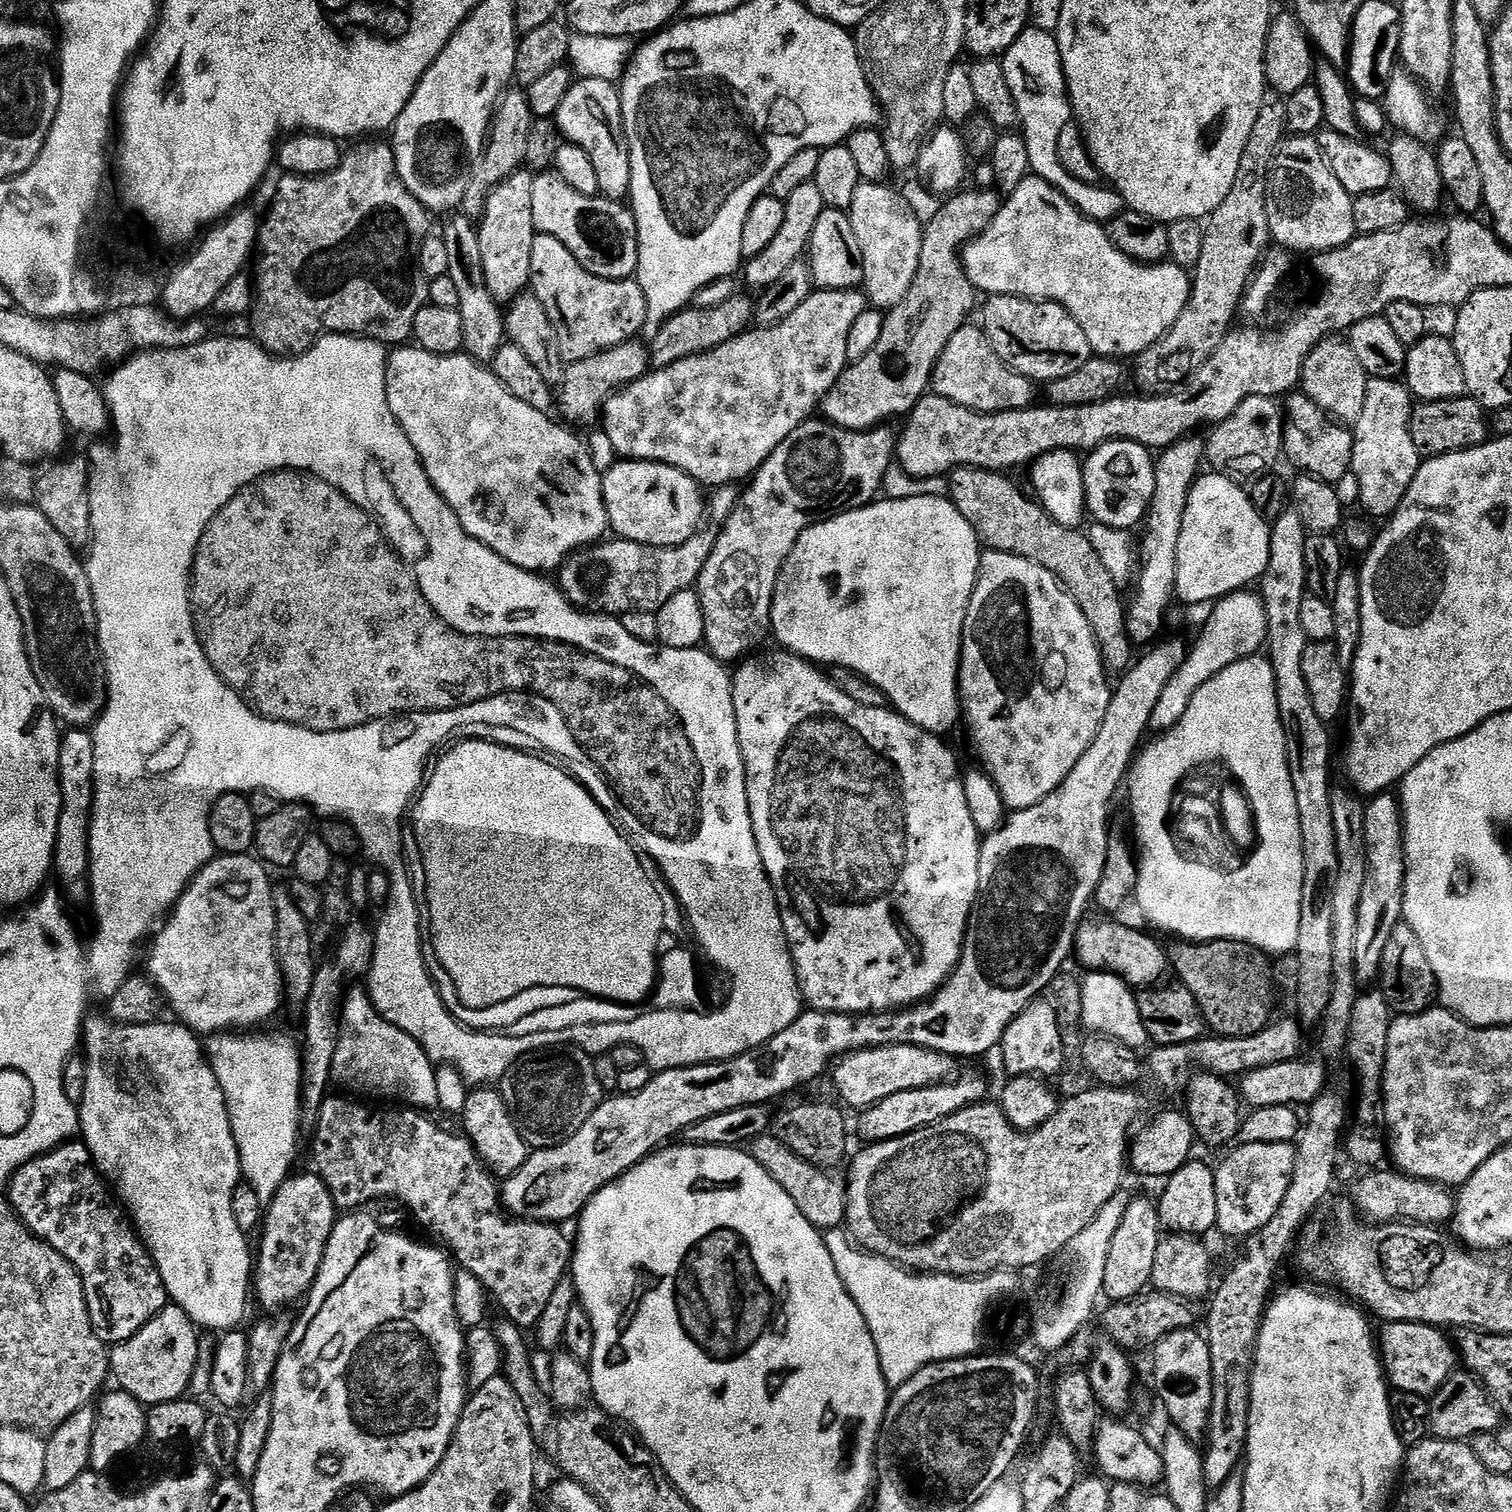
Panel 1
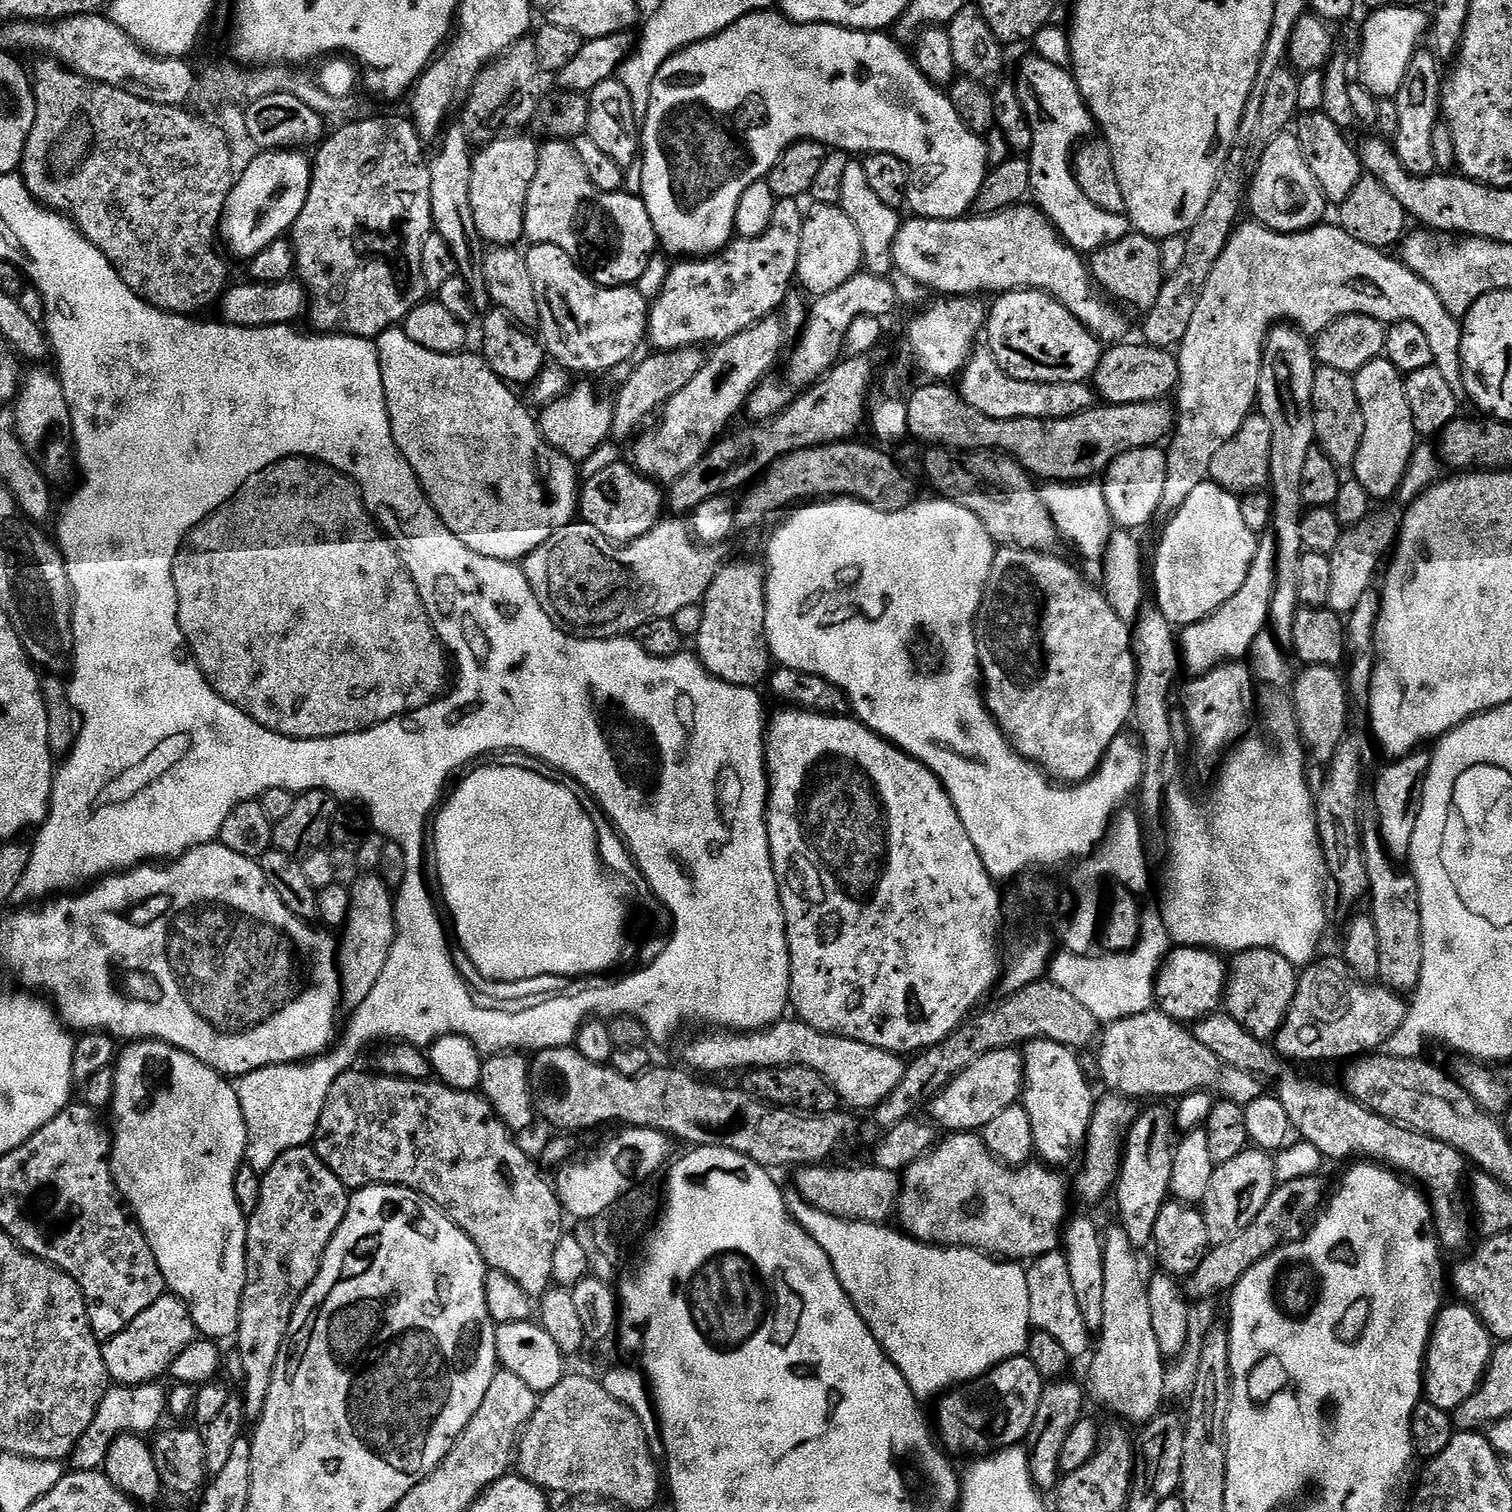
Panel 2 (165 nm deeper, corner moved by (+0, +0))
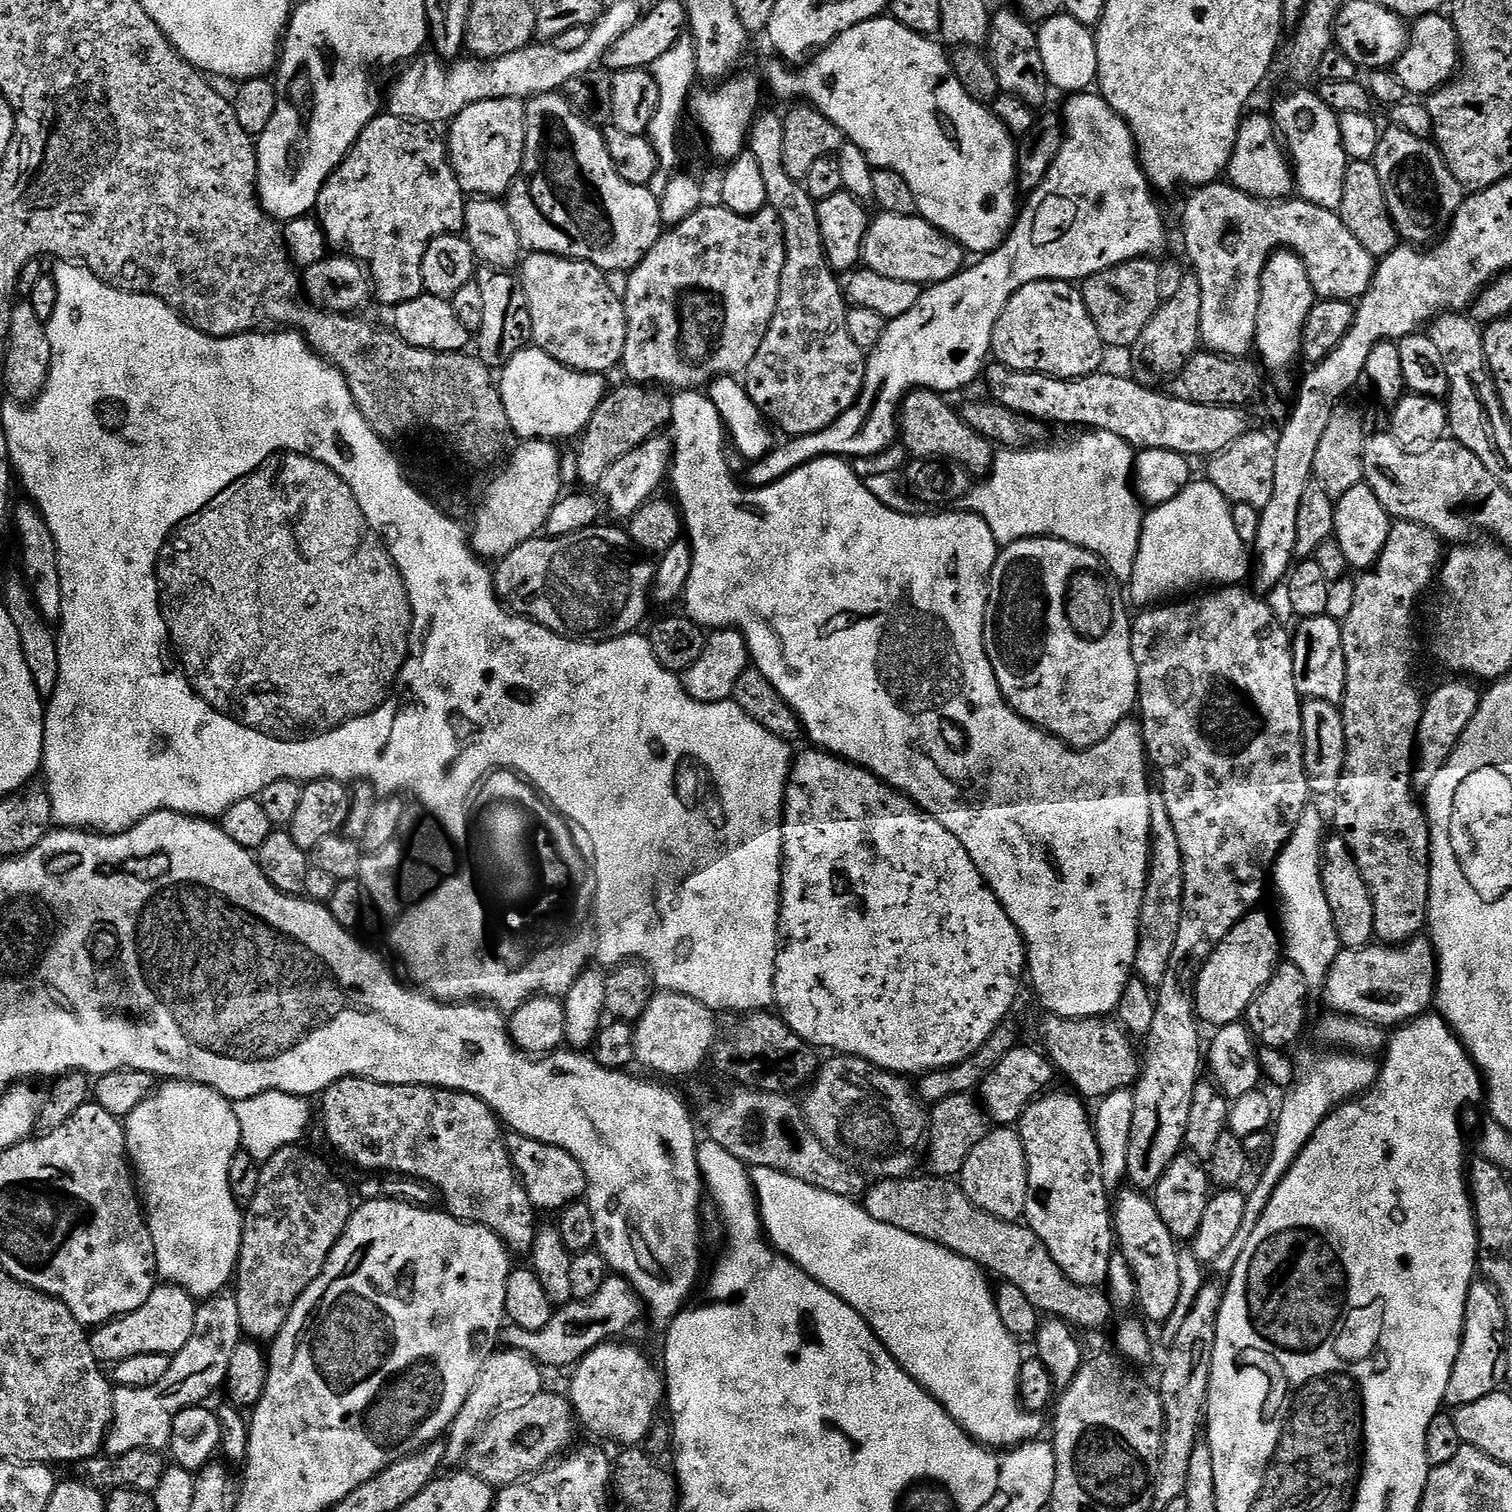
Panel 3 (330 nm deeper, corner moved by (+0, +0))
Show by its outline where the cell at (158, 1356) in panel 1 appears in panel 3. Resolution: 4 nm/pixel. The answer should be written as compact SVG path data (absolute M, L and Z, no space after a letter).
M161 1283L146 1298L138 1310L125 1316L109 1320L99 1325L91 1333L92 1353L101 1365L115 1366L126 1358L134 1358L138 1354L162 1354L173 1357L190 1342L190 1334L194 1334L194 1318L196 1317L197 1301L186 1290L177 1288L175 1284Z

